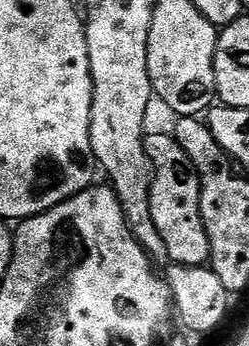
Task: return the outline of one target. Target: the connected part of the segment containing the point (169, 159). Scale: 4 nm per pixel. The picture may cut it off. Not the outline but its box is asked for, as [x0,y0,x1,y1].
[144,133,211,266]

